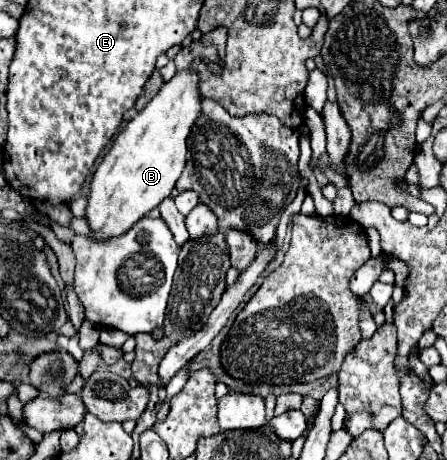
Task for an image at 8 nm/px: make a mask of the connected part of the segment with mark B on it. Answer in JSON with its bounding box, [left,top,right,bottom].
[84,69,200,241]

